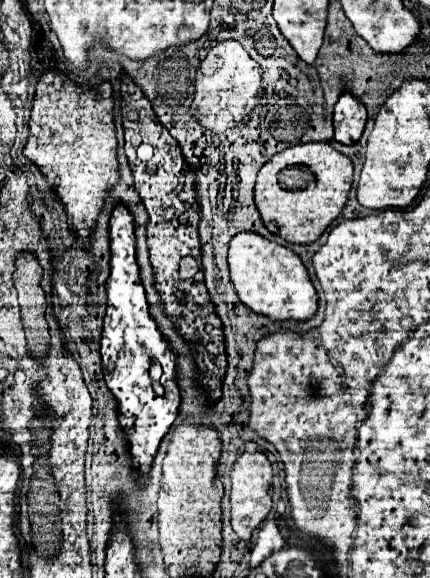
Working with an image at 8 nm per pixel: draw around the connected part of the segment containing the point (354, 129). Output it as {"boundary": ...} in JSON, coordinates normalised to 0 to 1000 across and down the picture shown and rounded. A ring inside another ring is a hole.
{"boundary":[[[798,161],[779,182],[774,216],[779,216],[779,244],[798,251],[821,251],[840,240],[853,209],[853,192],[835,171],[816,161]]]}

